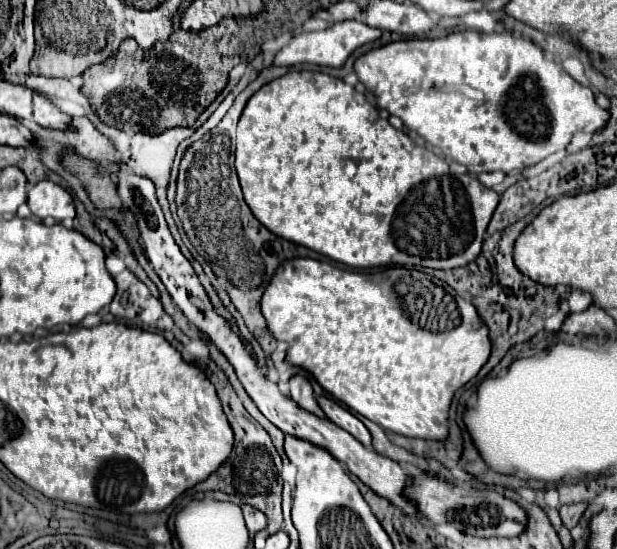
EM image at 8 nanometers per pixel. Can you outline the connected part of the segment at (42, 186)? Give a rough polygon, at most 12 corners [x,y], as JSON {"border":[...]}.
{"border":[[39,182],[27,204],[39,218],[75,218],[73,196],[55,182]]}

